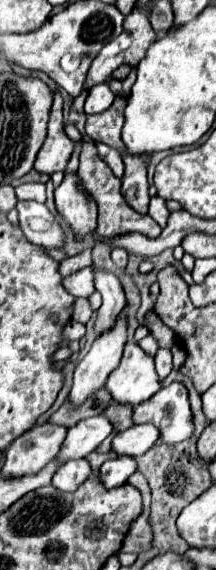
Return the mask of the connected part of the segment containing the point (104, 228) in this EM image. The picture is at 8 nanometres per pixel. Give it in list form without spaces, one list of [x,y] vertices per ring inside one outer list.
[[[81,140],[79,142],[81,152],[79,152],[79,180],[83,184],[83,188],[93,196],[93,200],[97,202],[98,218],[96,232],[99,236],[107,238],[107,236],[119,236],[119,234],[127,234],[132,232],[141,232],[149,238],[157,237],[161,233],[161,226],[149,216],[149,214],[139,214],[135,212],[121,196],[121,180],[115,178],[115,174],[111,172],[111,168],[99,158],[97,148],[91,142]]]

